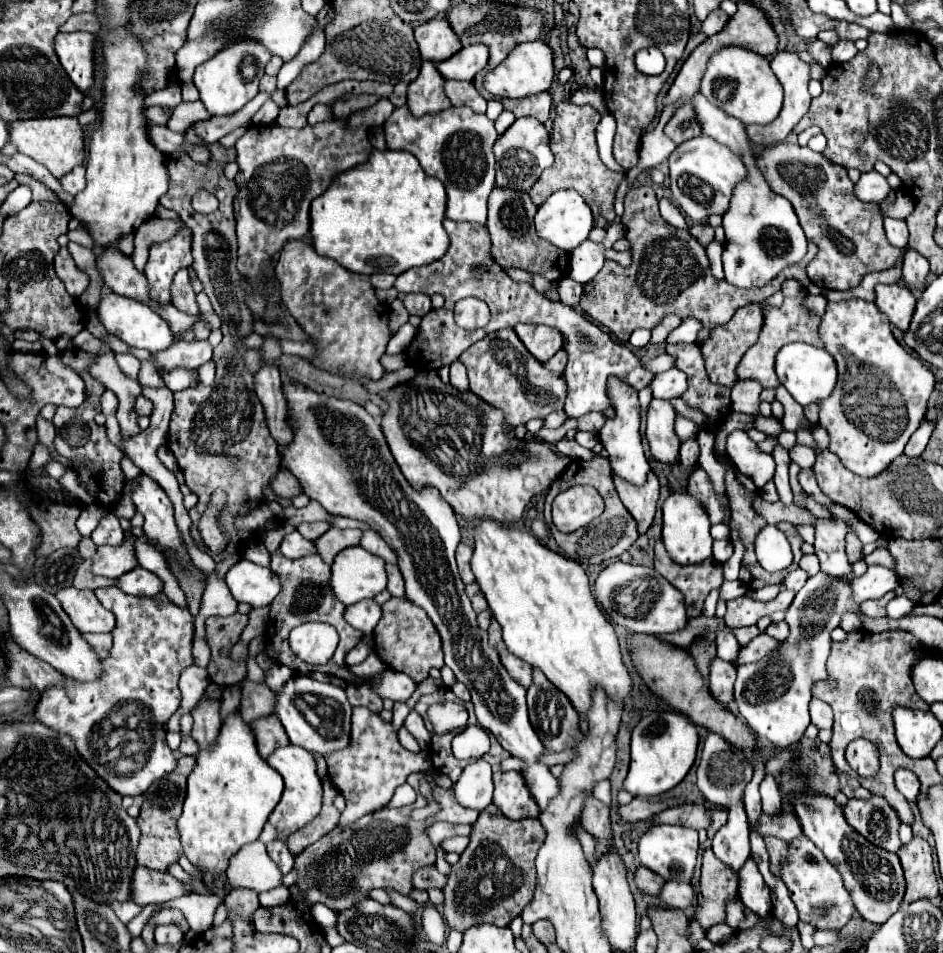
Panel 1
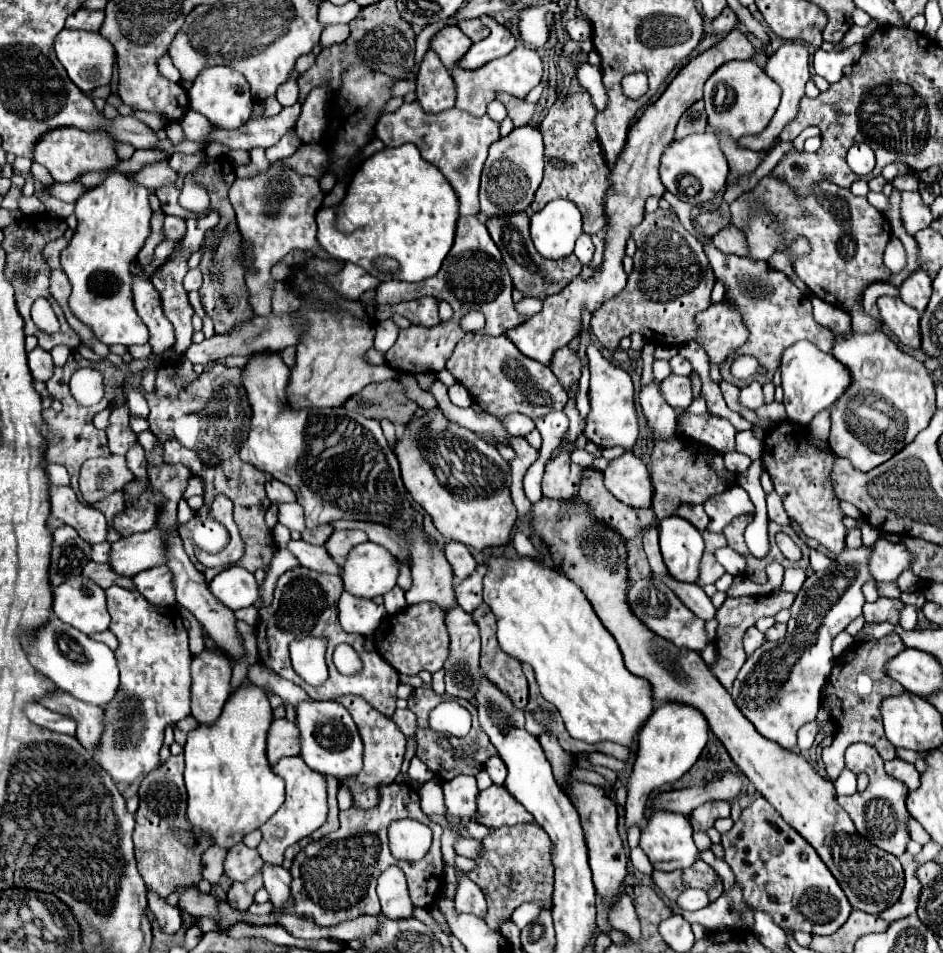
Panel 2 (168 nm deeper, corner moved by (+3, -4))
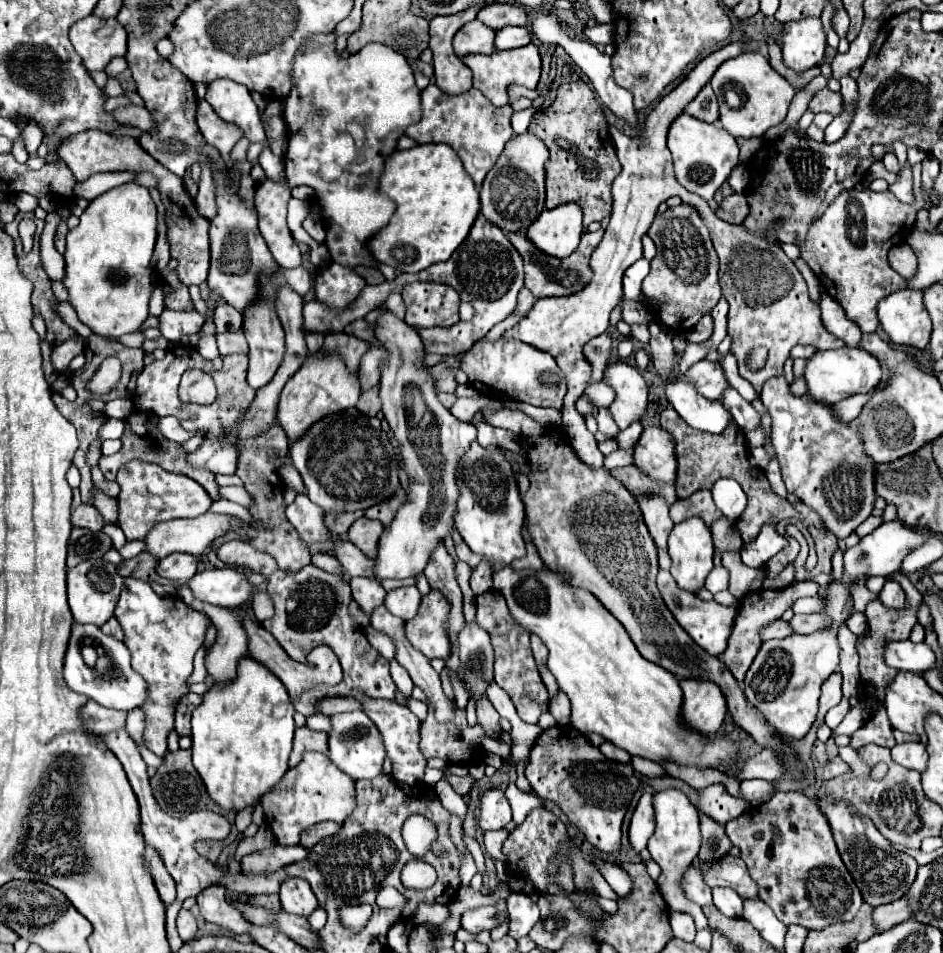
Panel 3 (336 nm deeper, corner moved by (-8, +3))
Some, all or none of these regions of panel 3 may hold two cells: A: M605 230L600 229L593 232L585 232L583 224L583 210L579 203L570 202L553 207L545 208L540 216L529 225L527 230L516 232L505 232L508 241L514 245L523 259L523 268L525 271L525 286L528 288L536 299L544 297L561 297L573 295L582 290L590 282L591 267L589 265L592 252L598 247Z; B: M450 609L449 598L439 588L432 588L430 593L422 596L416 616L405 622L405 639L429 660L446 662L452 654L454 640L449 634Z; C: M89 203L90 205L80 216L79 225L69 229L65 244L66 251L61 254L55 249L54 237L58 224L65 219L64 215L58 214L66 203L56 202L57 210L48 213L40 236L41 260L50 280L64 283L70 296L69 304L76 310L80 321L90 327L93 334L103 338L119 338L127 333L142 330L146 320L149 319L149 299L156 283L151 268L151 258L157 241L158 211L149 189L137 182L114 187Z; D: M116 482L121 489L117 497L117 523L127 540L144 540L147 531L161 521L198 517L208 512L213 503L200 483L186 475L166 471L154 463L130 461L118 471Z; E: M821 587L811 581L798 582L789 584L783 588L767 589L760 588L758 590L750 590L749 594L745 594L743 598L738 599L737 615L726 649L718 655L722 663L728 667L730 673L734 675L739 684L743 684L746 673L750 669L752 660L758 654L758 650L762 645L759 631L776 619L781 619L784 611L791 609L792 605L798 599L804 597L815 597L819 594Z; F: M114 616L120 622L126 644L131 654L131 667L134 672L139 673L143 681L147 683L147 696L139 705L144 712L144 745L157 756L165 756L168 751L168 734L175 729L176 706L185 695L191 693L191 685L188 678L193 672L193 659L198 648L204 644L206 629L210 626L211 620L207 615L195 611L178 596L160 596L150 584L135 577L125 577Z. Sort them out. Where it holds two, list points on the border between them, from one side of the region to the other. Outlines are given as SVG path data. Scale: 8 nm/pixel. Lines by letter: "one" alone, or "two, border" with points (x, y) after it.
A: two, border (525, 230), (525, 234), (541, 250), (560, 259), (567, 258), (576, 248), (584, 231)
B: one
C: two, border (63, 254), (65, 260), (65, 277), (63, 281)
D: one
E: one
F: one

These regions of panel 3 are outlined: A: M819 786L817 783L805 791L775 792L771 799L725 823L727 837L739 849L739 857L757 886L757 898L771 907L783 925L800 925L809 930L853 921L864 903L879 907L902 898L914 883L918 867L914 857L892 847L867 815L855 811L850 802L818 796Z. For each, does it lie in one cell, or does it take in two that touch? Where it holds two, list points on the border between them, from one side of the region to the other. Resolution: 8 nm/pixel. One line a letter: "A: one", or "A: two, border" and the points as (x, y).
A: two, border (803, 791), (816, 802), (818, 810), (829, 825), (839, 856), (865, 902)

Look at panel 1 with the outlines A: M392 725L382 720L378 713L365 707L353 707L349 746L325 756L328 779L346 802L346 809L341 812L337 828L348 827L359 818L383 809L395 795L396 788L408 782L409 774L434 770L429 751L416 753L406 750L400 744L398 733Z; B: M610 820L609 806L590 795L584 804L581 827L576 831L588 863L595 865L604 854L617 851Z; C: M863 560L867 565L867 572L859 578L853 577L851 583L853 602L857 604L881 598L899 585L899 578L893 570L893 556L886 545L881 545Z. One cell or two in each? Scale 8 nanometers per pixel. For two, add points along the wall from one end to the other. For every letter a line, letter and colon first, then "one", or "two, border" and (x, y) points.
A: one
B: two, border (581, 827), (593, 837), (592, 863)
C: two, border (867, 565), (881, 564), (892, 569)

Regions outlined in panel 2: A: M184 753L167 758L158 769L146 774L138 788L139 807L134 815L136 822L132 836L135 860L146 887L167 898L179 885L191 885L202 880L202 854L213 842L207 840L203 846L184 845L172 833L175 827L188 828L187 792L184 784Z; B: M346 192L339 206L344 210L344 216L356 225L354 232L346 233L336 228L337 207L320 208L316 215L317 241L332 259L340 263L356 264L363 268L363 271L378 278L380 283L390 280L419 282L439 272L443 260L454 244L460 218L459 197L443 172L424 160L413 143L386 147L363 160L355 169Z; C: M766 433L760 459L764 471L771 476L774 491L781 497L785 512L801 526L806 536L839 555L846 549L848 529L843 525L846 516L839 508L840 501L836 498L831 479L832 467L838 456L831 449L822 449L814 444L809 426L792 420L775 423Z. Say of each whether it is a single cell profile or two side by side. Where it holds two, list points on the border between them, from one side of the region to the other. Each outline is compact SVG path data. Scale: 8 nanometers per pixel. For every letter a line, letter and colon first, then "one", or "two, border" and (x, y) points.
A: one
B: one
C: one

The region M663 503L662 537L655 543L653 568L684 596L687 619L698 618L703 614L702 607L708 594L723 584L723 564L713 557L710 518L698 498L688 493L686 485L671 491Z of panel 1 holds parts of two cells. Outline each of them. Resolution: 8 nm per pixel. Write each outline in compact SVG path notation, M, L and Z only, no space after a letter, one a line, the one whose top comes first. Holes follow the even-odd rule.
M679 485L671 491L670 496L663 502L663 527L661 540L670 558L684 566L698 564L713 557L713 539L710 535L711 523L706 509L698 498L688 493L686 485Z
M661 539L655 543L653 568L684 596L687 619L701 616L704 600L708 594L714 588L722 587L722 565L721 562L711 557L698 564L684 566L670 558Z

